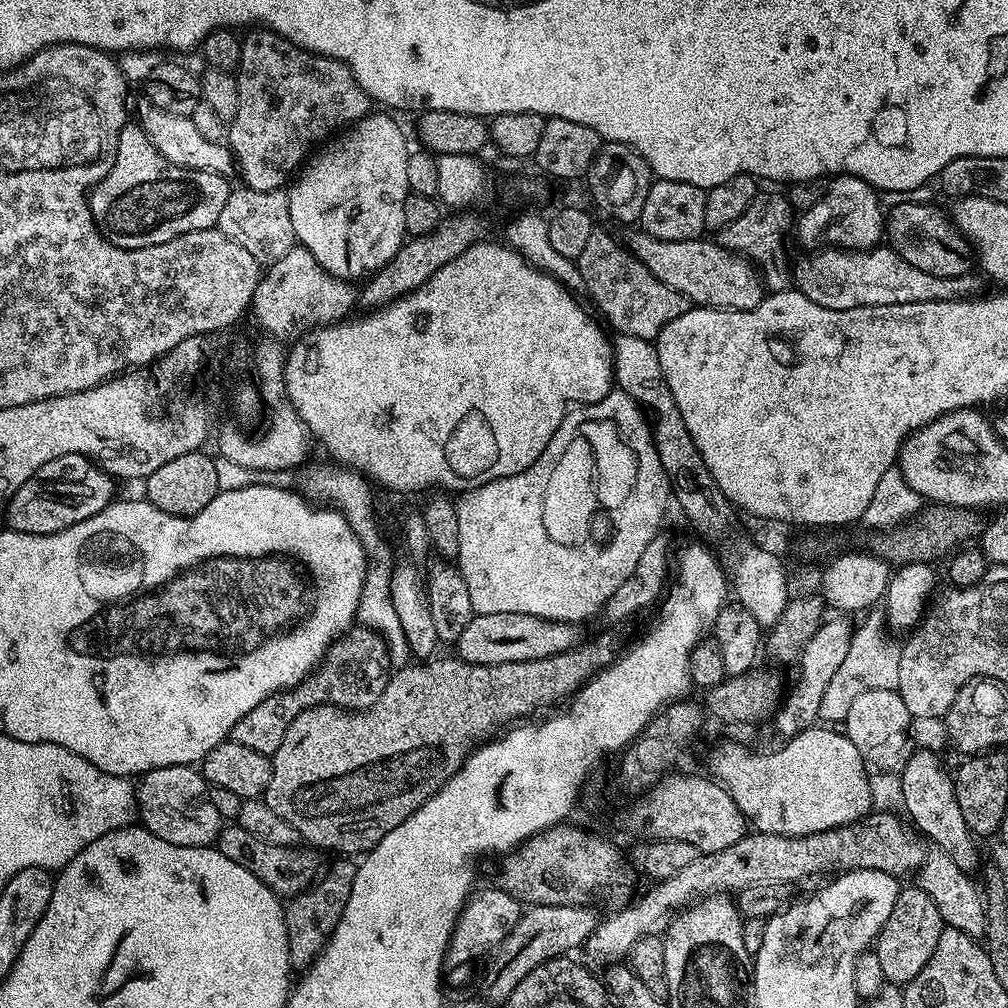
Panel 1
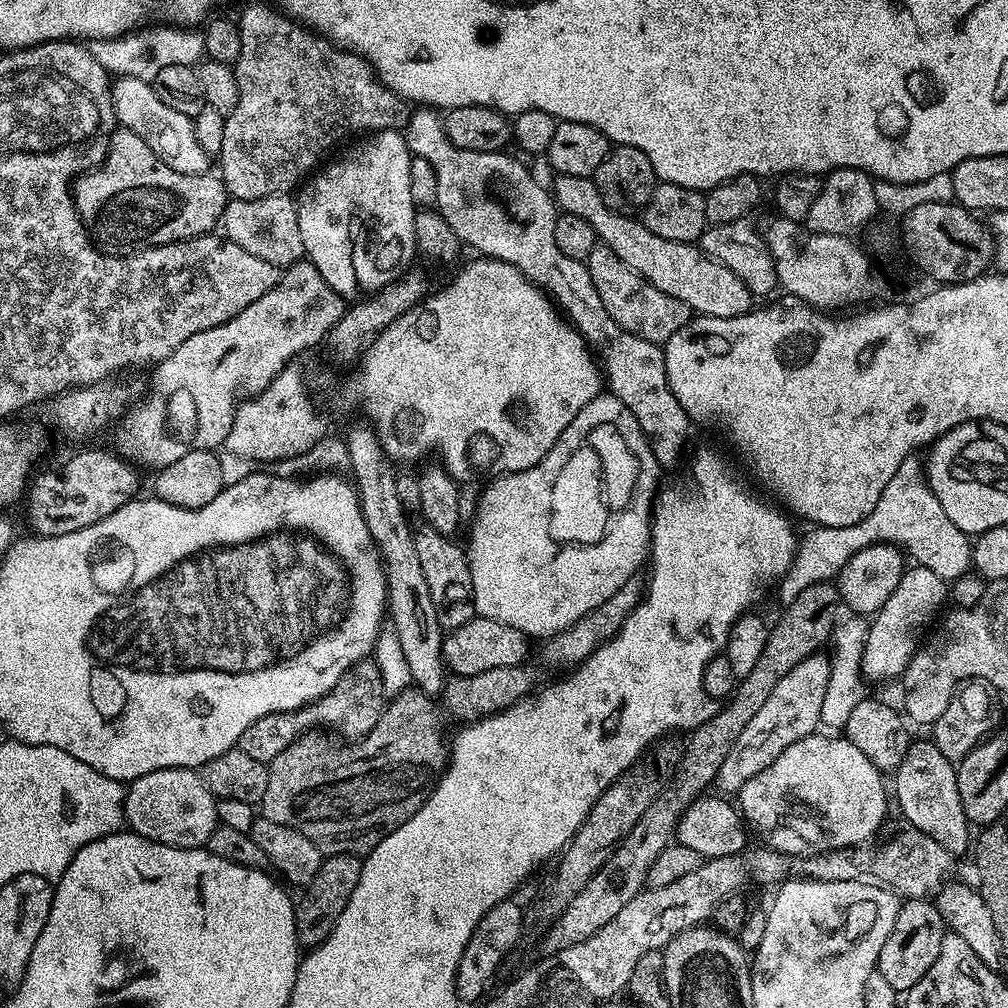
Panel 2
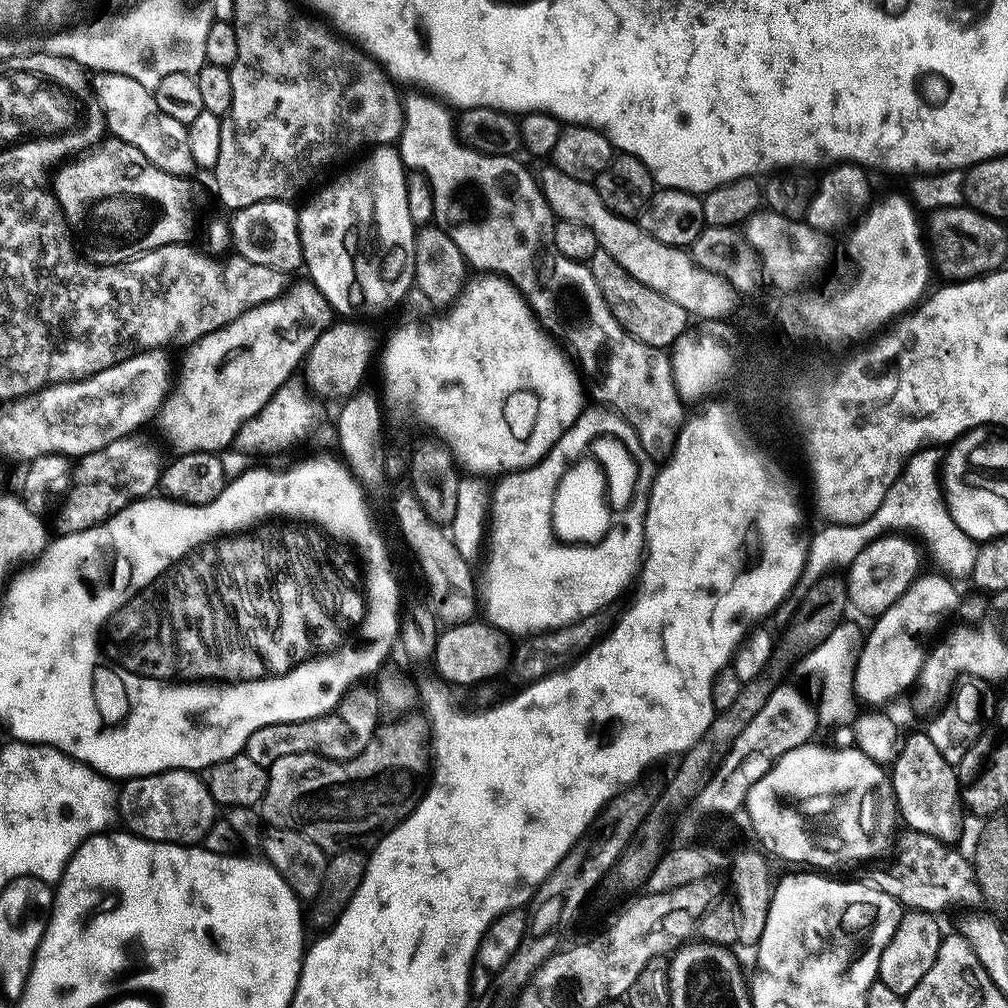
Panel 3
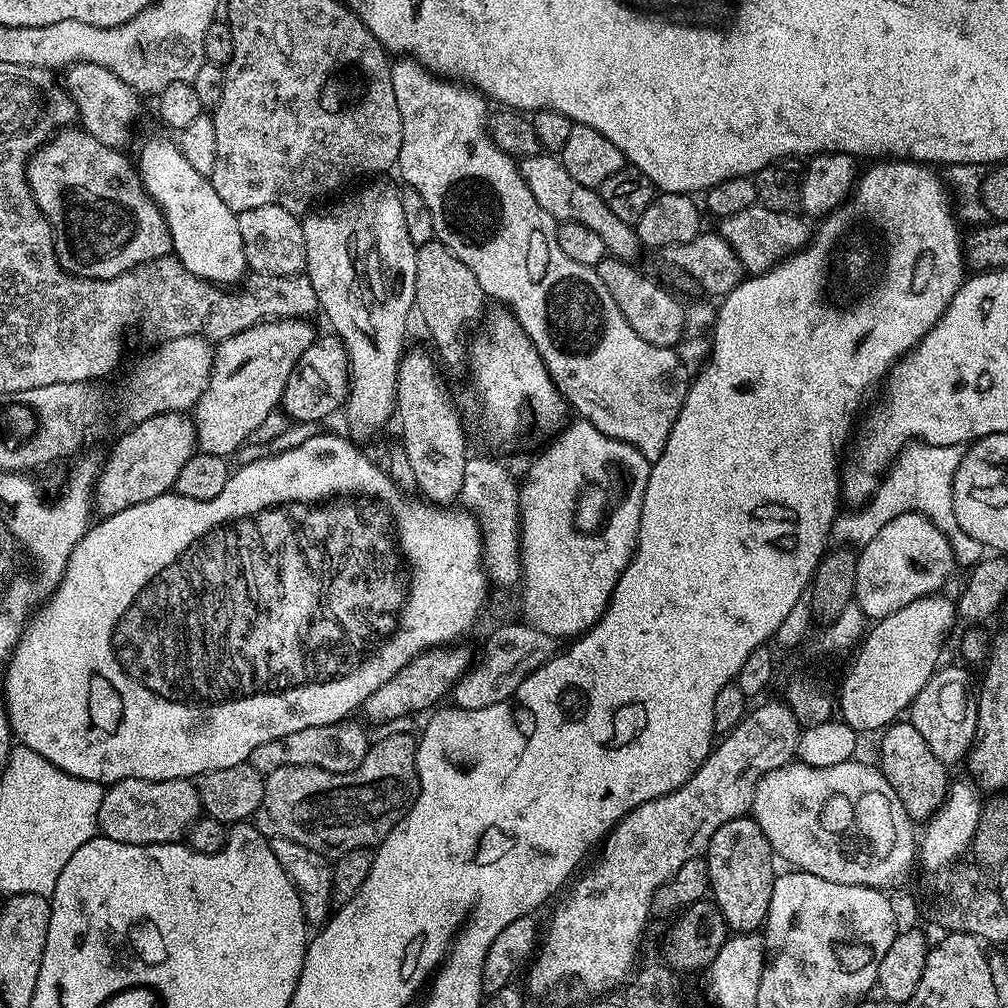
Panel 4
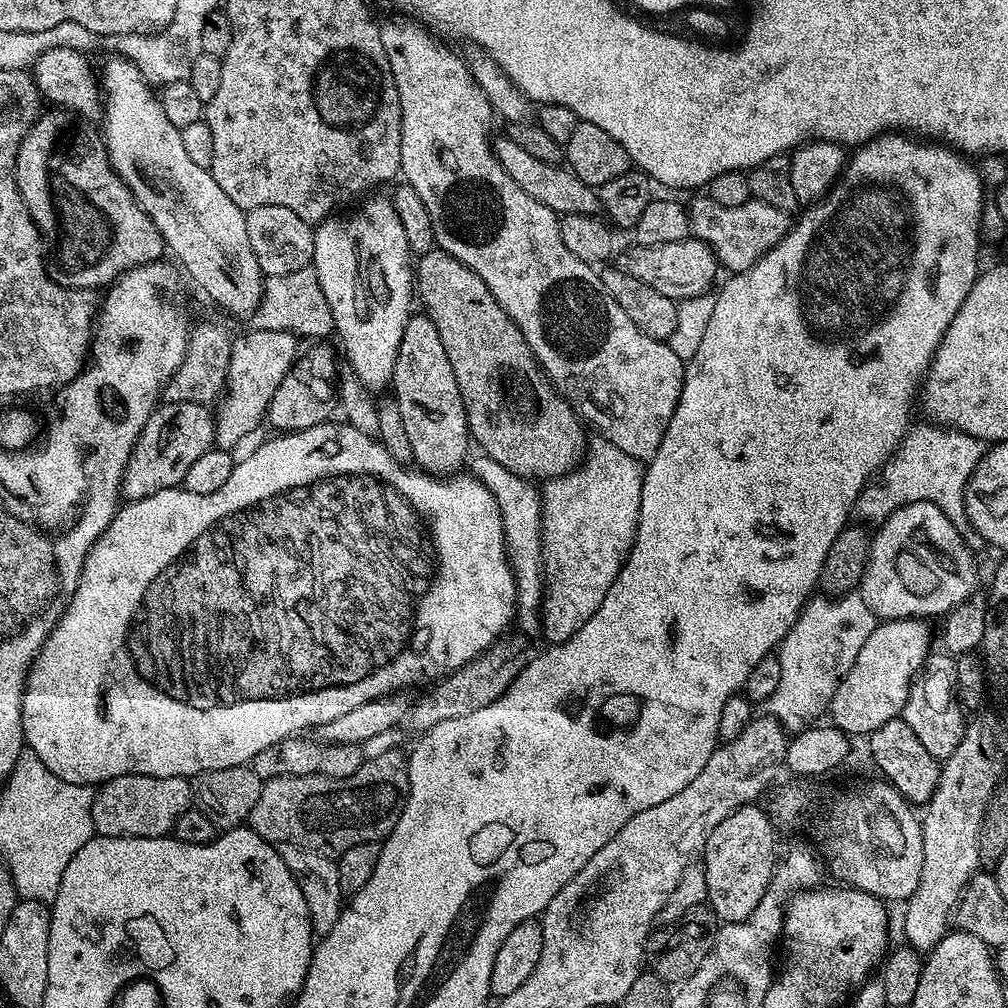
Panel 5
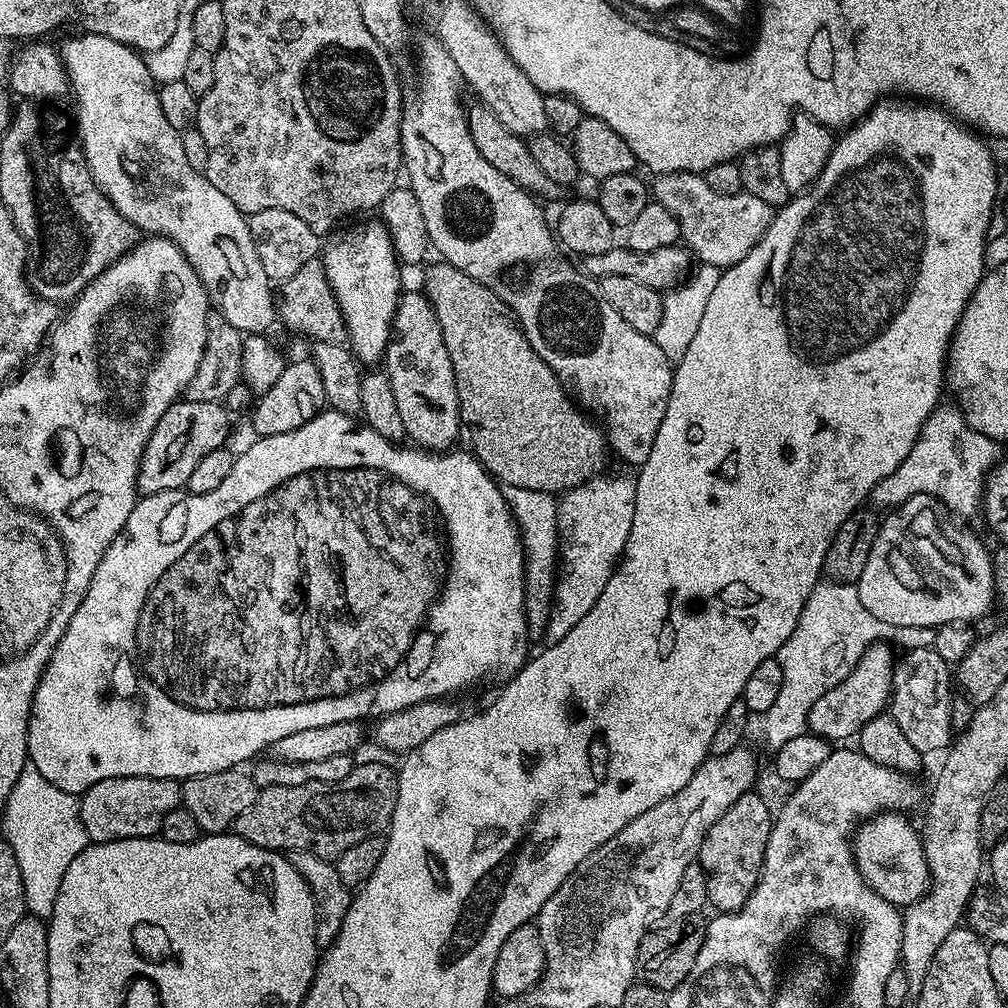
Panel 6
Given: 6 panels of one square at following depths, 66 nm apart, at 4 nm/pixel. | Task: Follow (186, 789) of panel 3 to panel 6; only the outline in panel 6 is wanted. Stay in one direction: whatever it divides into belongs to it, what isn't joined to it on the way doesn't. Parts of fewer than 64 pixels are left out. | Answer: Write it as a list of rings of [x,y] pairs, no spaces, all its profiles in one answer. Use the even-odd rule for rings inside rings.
[[[119,776],[94,782],[79,797],[80,817],[89,841],[101,844],[135,836],[155,837],[165,827],[171,811],[182,804],[182,788],[175,780],[149,776]]]

